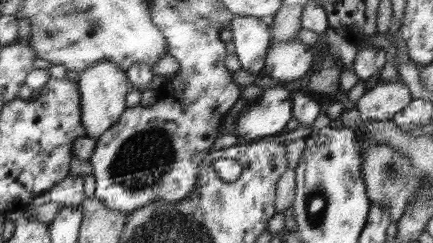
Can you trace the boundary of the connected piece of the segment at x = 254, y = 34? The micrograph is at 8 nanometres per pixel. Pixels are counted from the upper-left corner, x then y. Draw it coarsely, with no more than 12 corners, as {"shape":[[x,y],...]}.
{"shape":[[255,16],[231,20],[242,70],[261,75],[271,28]]}

